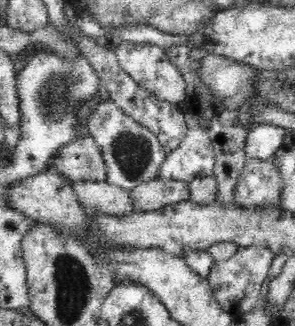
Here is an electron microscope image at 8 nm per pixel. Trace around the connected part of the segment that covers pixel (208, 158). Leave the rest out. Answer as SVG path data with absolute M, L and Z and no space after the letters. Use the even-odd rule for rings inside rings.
M187 109L184 118L188 123L187 135L169 152L160 177L183 177L192 181L197 176L209 175L214 171L214 147L209 133L199 123L199 115Z

